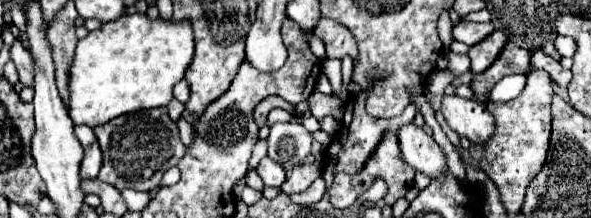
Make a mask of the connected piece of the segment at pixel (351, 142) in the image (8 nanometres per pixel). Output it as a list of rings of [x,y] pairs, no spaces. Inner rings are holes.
[[[355,93],[355,95],[351,95],[351,97],[347,99],[347,103],[345,103],[343,123],[347,123],[347,125],[341,127],[341,131],[333,137],[333,143],[331,143],[329,149],[327,149],[329,155],[327,155],[327,165],[325,165],[325,169],[333,169],[331,179],[335,177],[335,173],[341,173],[341,171],[349,174],[359,173],[359,171],[363,169],[363,165],[367,163],[367,159],[369,159],[369,157],[373,155],[373,151],[377,149],[377,145],[381,143],[383,135],[385,135],[387,131],[391,131],[391,133],[397,135],[397,131],[399,131],[403,125],[411,123],[413,117],[415,117],[415,113],[417,113],[415,105],[407,105],[405,111],[403,111],[401,115],[397,115],[397,117],[391,117],[391,119],[377,119],[377,117],[371,117],[371,115],[365,111],[365,105],[363,105],[363,103],[365,103],[365,93]]]

